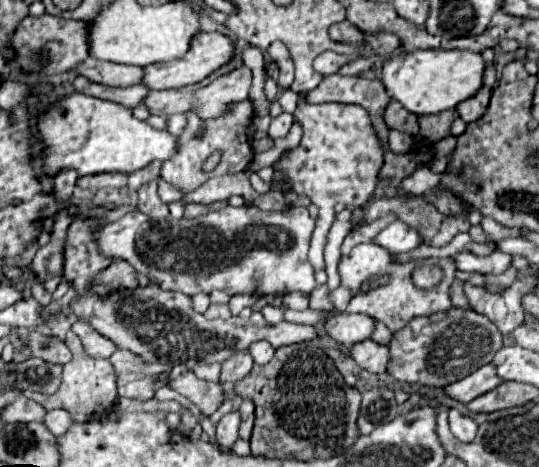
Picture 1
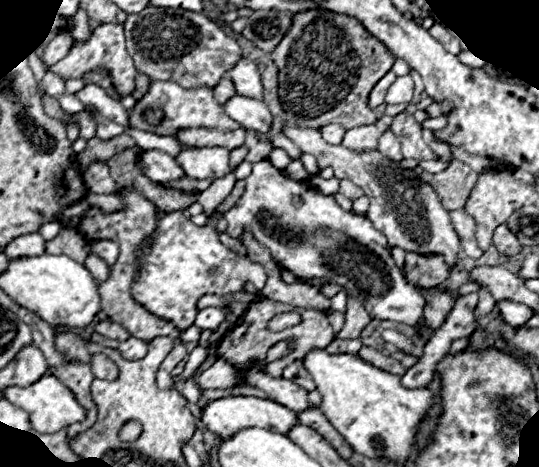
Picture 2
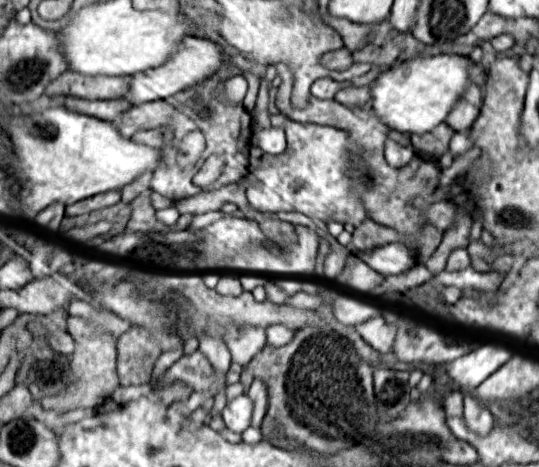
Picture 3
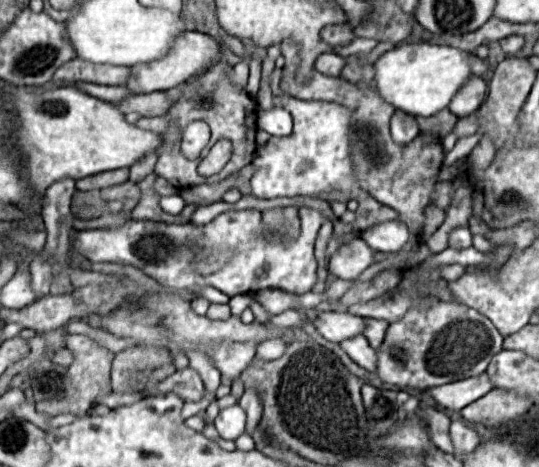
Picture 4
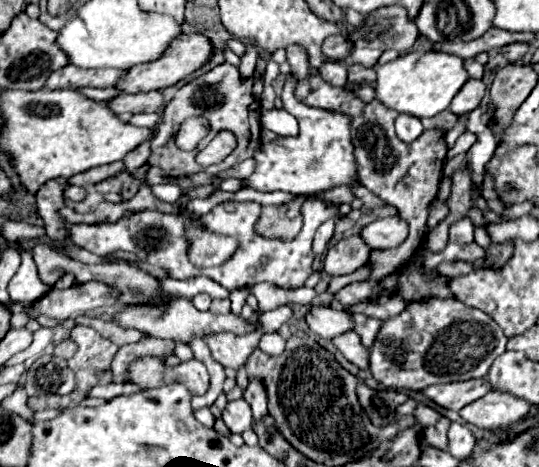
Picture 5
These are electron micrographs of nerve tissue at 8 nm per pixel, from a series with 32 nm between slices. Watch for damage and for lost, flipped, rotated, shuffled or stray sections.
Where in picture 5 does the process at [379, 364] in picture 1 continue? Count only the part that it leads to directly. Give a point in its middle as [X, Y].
[350, 346]

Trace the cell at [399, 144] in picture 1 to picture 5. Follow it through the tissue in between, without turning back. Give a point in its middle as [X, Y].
[409, 128]

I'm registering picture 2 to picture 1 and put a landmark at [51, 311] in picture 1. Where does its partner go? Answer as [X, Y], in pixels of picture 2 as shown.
[485, 277]

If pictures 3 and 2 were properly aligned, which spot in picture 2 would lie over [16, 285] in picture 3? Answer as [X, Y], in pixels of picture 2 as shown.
[511, 301]

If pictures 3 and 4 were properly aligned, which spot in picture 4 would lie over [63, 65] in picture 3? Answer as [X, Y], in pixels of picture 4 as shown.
[75, 52]

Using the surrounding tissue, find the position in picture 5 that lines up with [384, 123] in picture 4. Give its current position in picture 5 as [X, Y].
[389, 126]

